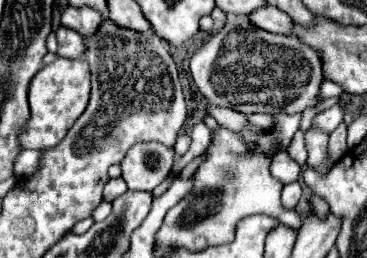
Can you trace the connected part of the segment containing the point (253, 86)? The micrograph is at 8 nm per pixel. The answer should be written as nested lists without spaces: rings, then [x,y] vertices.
[[[228,16],[224,28],[218,30],[214,36],[210,36],[192,54],[190,74],[206,100],[210,100],[216,106],[232,108],[246,116],[254,112],[300,114],[306,108],[314,108],[320,104],[320,86],[324,82],[322,60],[320,60],[320,54],[312,46],[302,44],[302,40],[296,36],[270,34],[262,28],[252,26],[248,18],[236,18],[236,16]]]

